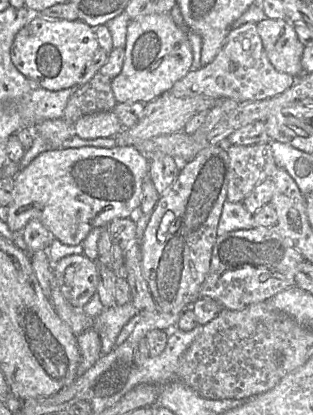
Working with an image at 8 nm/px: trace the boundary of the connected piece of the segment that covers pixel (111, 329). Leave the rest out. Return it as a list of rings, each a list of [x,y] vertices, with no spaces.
[[[132,301],[124,305],[103,308],[101,314],[93,319],[92,329],[99,335],[101,342],[101,355],[108,354],[115,346],[116,339],[122,328],[139,311]]]

